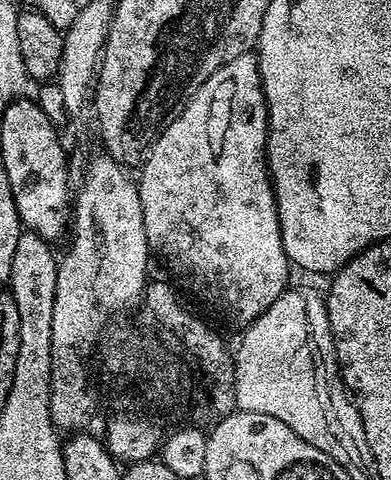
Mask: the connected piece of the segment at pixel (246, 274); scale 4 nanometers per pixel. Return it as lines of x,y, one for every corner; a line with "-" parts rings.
247,53
236,57
236,61
228,61
184,105
184,113
164,129
164,133
155,141
150,150
147,151
144,162
141,164
142,176
137,176
136,182
140,193
140,205
144,209
144,233
148,237
148,245
155,256
158,255
166,262
166,267
183,283
190,287
194,295
207,299
224,318
230,323
235,323
238,329
245,329
250,326
276,297
280,297
288,289
286,283
290,279
292,264
290,258
284,253
282,234
280,233
280,221
278,220
278,202
274,196
274,182
270,179
270,167
266,163
266,141
268,139
268,109
266,98
262,88
262,69
257,54

